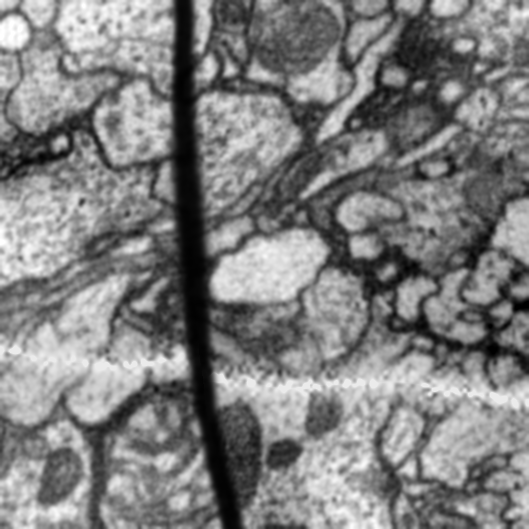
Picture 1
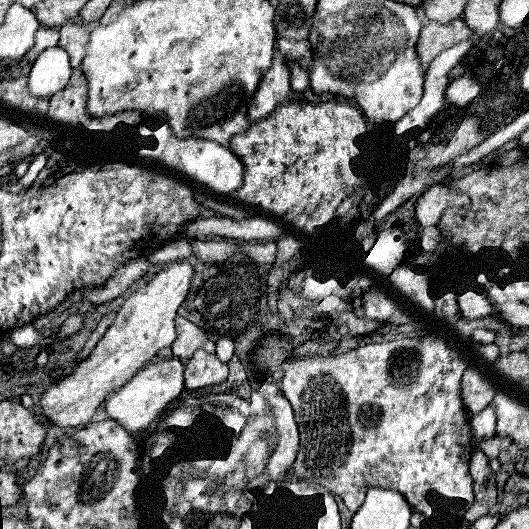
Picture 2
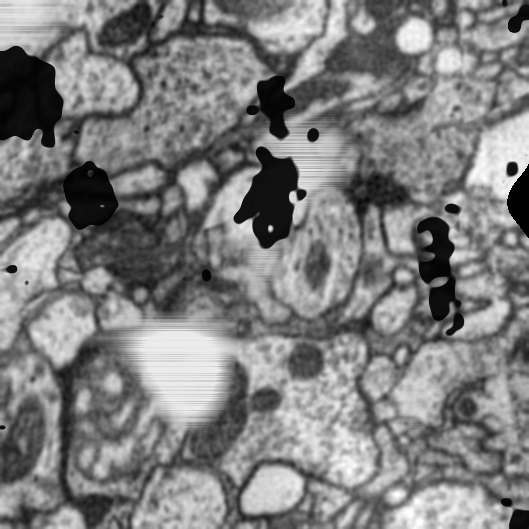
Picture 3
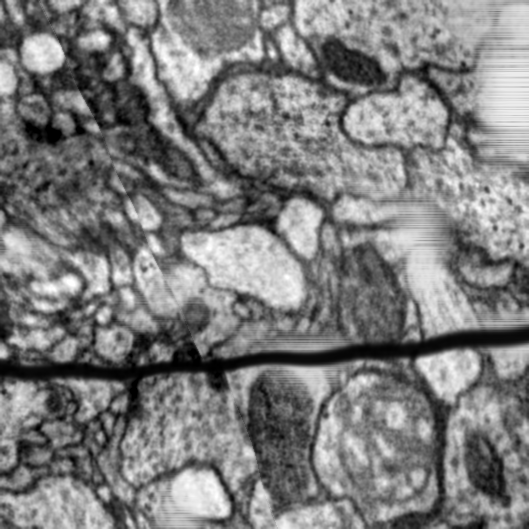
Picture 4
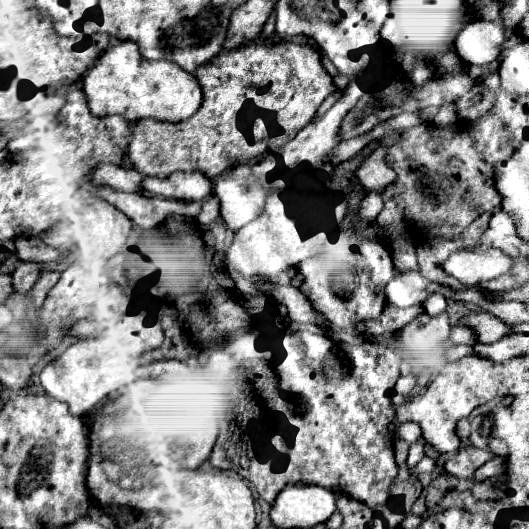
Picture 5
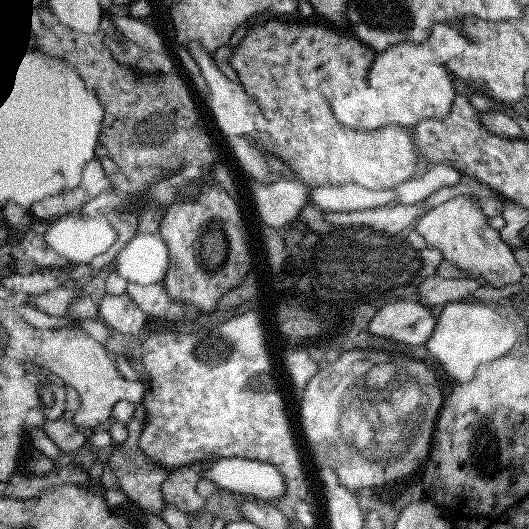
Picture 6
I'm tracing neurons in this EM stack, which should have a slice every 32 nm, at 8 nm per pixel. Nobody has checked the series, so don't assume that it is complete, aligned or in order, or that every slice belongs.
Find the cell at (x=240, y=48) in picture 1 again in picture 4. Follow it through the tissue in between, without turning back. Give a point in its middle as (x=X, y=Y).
(x=271, y=18)

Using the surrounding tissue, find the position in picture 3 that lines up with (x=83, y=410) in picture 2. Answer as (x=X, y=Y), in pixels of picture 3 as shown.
(x=8, y=337)

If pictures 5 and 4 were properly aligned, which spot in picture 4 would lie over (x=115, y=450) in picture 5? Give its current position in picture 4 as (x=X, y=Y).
(x=414, y=453)

